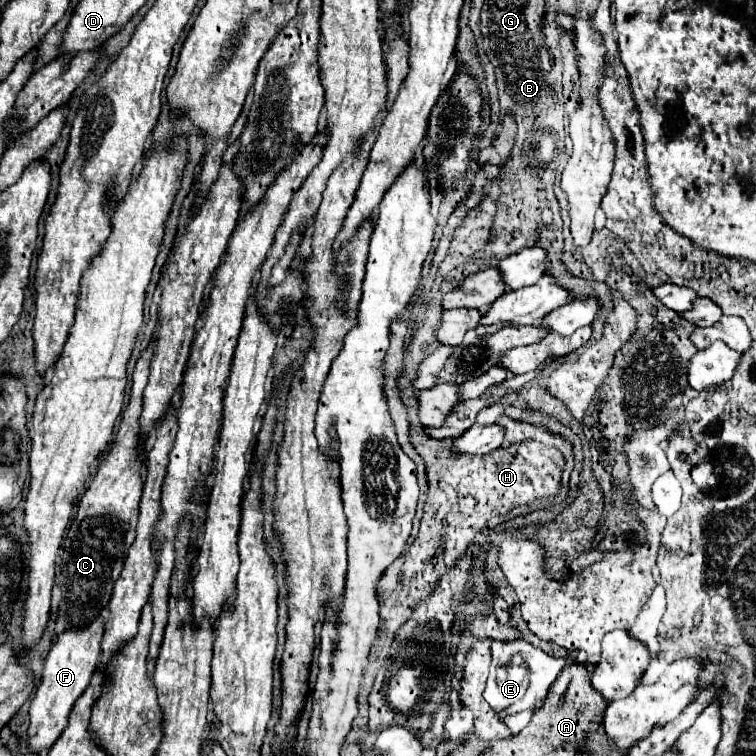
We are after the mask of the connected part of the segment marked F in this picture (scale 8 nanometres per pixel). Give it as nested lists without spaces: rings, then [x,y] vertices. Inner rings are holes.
[[[95,618],[89,626],[85,626],[85,630],[71,628],[61,632],[57,642],[51,646],[51,652],[45,658],[41,682],[29,706],[31,722],[27,730],[27,744],[33,754],[41,754],[41,750],[49,750],[65,730],[69,712],[75,700],[89,686],[93,670],[97,668],[97,662],[101,658],[101,638],[103,638],[103,620]]]

